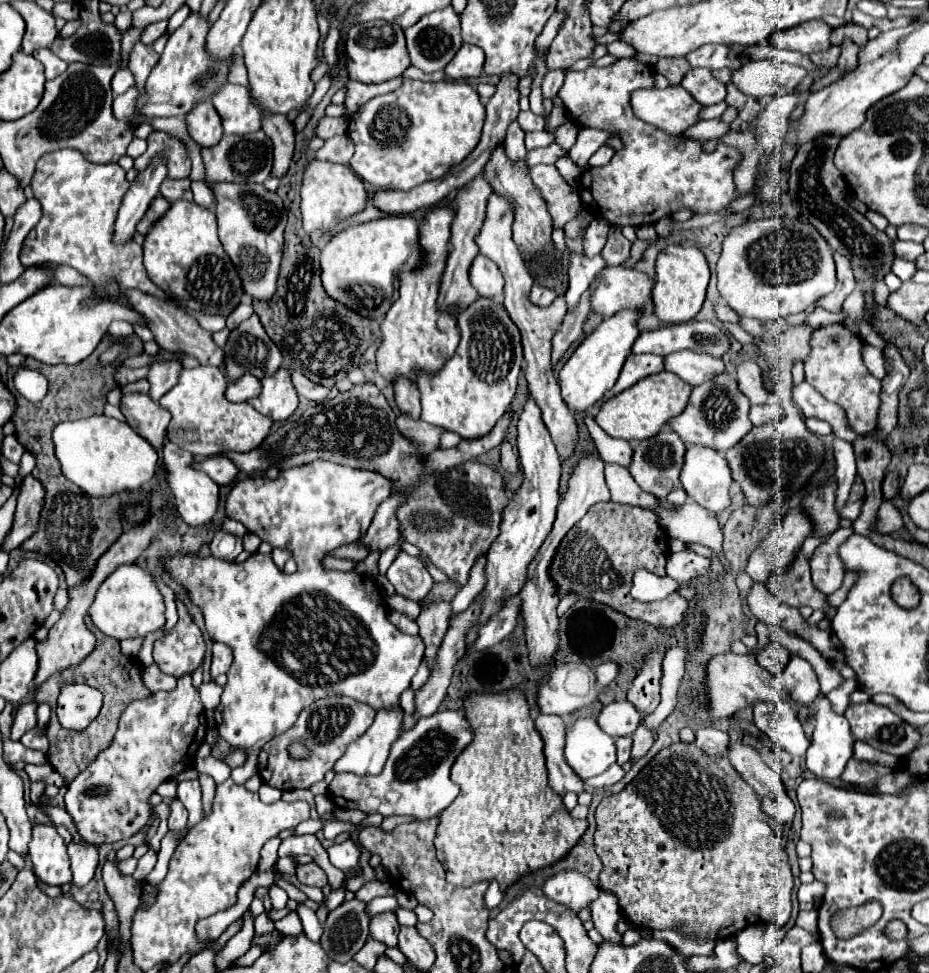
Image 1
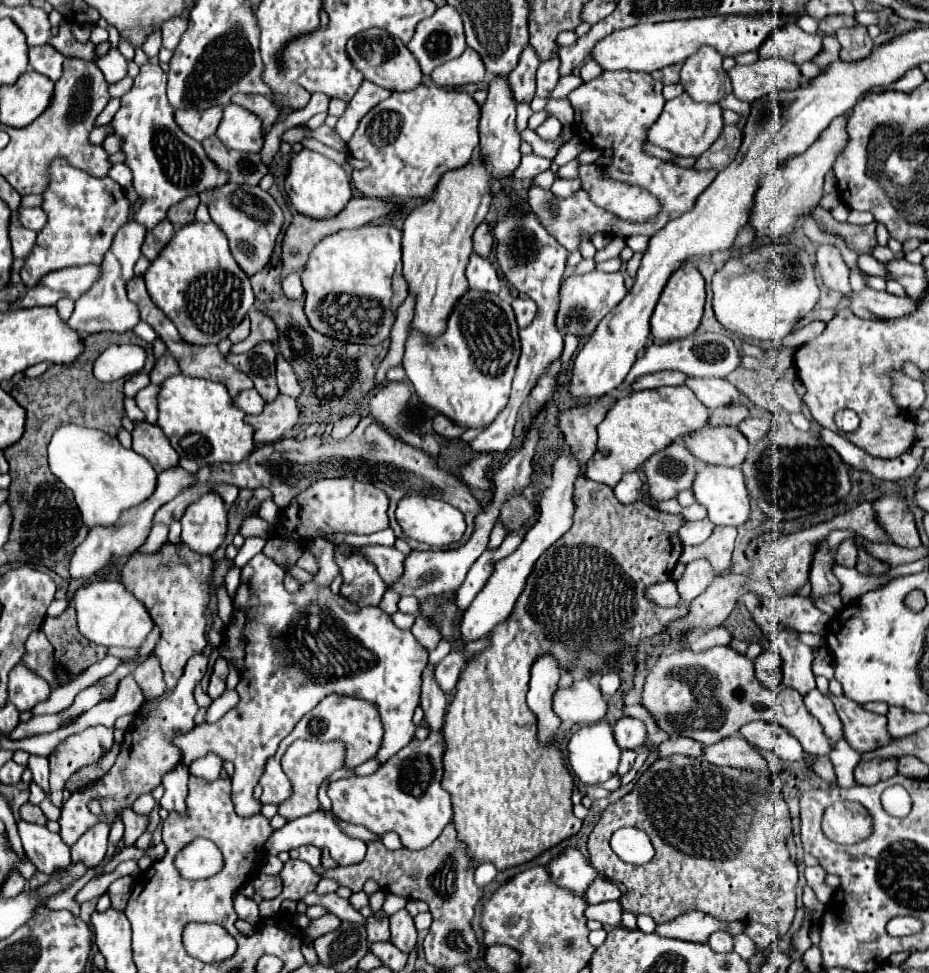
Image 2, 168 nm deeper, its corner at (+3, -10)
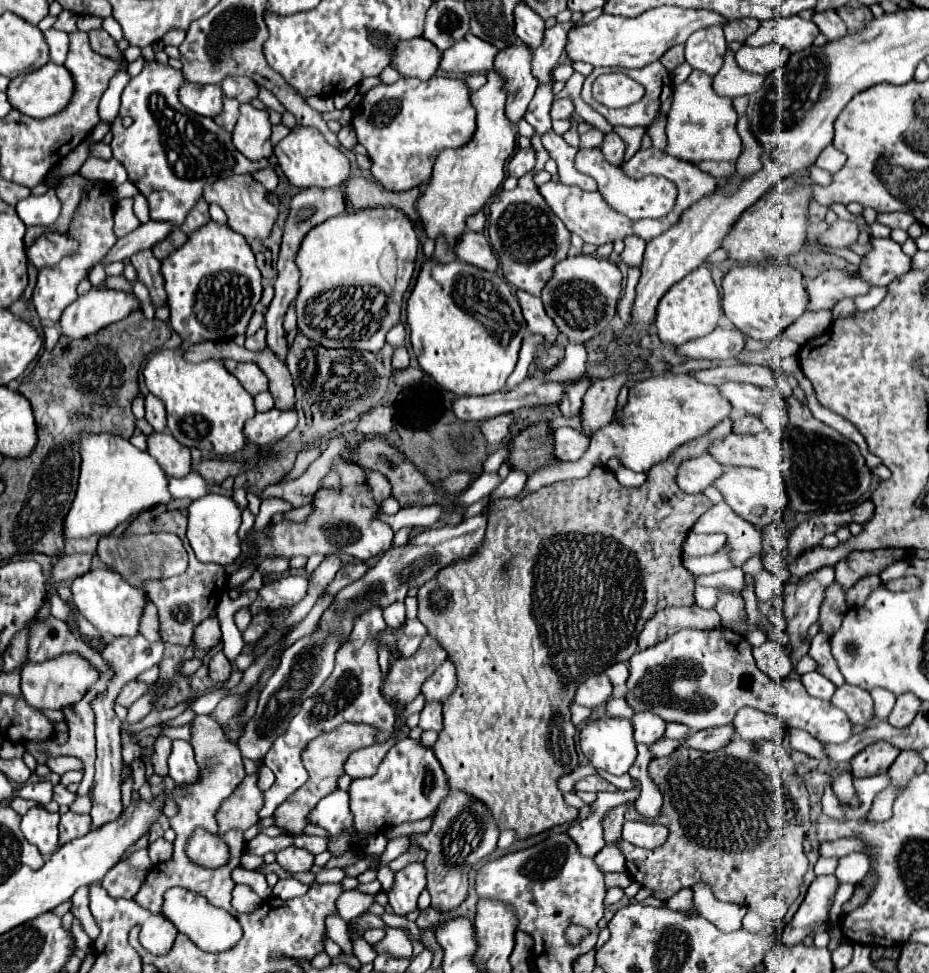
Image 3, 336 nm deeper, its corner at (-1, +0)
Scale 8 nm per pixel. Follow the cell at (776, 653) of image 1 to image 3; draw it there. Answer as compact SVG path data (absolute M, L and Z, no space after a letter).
M766 640L762 646L754 648L752 652L756 658L756 666L774 680L784 680L794 668L788 652L774 640Z

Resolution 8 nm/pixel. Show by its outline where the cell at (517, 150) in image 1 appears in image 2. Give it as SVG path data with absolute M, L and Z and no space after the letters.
M520 102L518 104L518 118L516 118L516 126L518 126L518 132L522 132L528 124L528 118L534 114L534 110L530 108L530 102Z

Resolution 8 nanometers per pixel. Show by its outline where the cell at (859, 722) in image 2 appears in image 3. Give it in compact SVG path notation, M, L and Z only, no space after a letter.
M844 684L844 686L836 688L836 694L832 696L832 704L836 708L844 710L852 724L864 724L866 726L874 720L872 696L858 686Z

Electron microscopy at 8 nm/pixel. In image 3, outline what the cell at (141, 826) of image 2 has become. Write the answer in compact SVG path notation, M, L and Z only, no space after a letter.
M136 759L132 764L133 771L133 792L138 792L141 786L145 783L145 764L141 759Z

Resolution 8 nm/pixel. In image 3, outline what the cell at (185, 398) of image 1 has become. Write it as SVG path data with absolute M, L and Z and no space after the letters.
M162 350L154 354L146 368L144 368L144 380L148 390L160 398L166 406L168 414L168 430L170 434L180 440L186 448L198 448L202 454L218 454L218 456L230 456L244 448L246 436L244 436L244 424L250 416L256 414L252 396L242 388L236 376L232 376L220 360L206 360L200 364L190 364L180 356L180 350Z

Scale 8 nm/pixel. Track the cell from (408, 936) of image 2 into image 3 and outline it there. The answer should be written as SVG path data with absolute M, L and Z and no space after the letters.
M420 862L406 866L404 870L396 872L396 884L388 894L390 906L398 916L406 916L416 910L416 900L420 892L426 888L426 870Z

